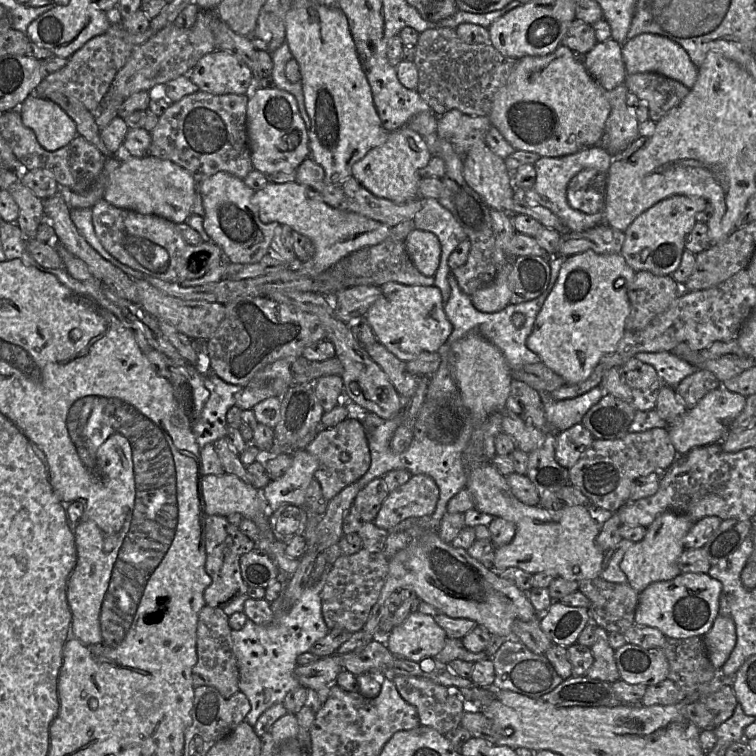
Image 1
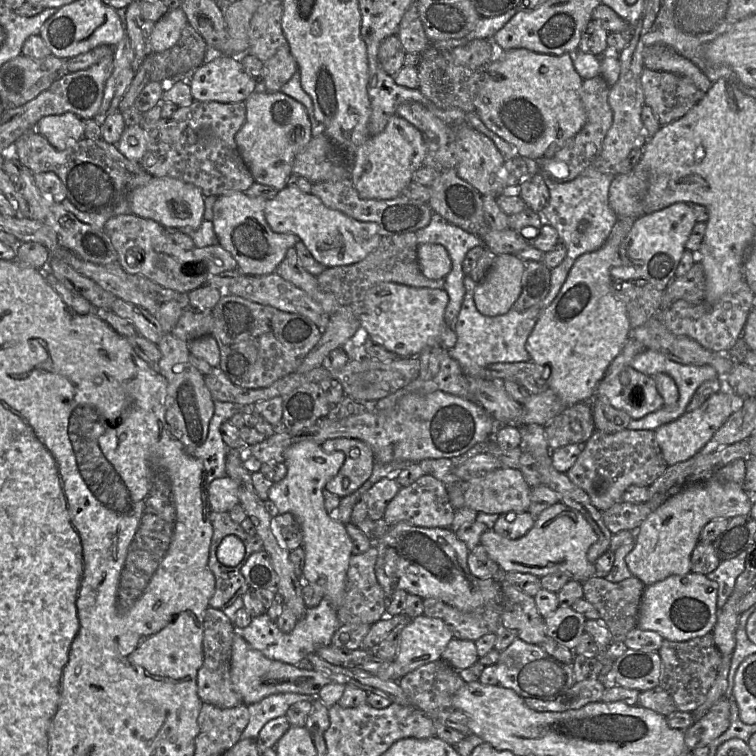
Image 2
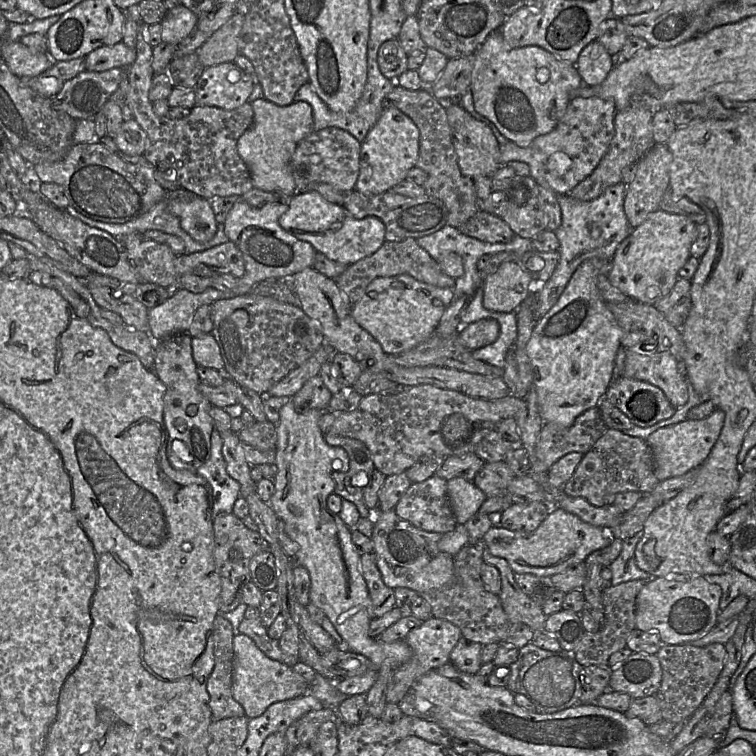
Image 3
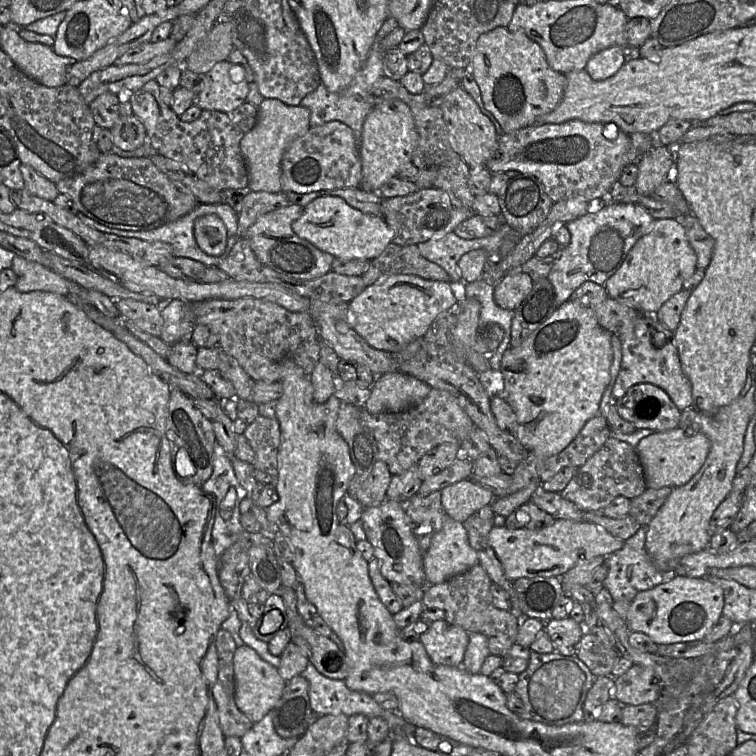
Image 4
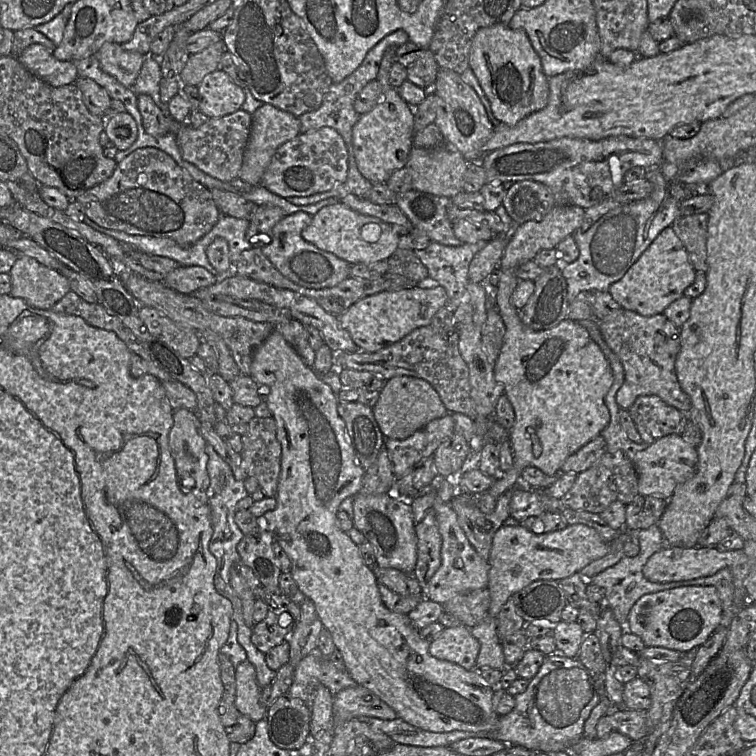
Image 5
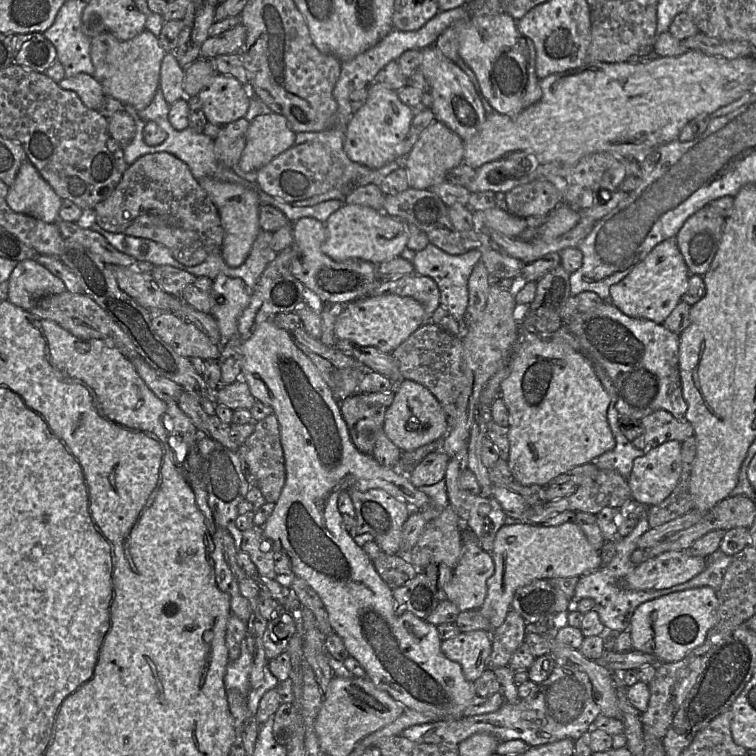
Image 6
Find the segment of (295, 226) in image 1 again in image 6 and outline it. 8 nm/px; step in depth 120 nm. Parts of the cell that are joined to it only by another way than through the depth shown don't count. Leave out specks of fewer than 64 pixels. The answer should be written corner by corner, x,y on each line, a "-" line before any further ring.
342,204
325,222
327,237
322,251
337,262
356,258
374,264
401,256
409,238
407,223
381,210
353,204

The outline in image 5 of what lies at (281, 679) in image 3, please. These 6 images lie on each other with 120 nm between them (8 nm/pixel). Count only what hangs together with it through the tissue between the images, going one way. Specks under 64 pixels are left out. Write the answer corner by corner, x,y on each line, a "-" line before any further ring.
248,661
235,668
235,706
254,722
266,717
268,708
261,703
262,688
257,683
254,666

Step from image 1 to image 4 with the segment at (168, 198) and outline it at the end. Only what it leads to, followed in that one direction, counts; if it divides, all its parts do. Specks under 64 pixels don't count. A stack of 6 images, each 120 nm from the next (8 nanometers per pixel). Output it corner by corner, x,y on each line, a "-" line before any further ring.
215,214
205,215
195,221
194,238
203,252
210,256
220,256
226,248
227,229

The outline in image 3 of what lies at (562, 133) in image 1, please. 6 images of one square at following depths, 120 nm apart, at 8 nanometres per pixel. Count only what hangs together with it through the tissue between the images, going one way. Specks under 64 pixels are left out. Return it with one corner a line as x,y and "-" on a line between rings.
496,30
487,36
485,41
474,53
474,57
475,61
471,75
470,89
472,91
475,110
489,119
507,140
514,142
520,147
527,147
537,136
551,132
557,126
560,118
564,115
571,100
571,94
584,84
574,64
556,58
555,55
539,46
512,47
504,40
500,30

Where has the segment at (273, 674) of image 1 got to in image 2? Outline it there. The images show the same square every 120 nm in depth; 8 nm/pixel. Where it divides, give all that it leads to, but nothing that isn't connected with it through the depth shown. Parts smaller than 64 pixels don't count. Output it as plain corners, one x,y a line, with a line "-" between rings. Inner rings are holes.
324,596
318,606
307,608
305,616
297,620
294,629
289,633
282,632
276,622
265,613
252,617
251,623
247,627
234,626
234,634
244,638
267,658
296,665
308,654
316,653
321,647
330,646
334,633
341,625
329,598
-
278,693
272,694
259,702
247,705
250,718
248,725
242,733
242,738
256,740
263,726
270,720
280,716
285,716
288,708
299,701
312,700
317,696
299,693

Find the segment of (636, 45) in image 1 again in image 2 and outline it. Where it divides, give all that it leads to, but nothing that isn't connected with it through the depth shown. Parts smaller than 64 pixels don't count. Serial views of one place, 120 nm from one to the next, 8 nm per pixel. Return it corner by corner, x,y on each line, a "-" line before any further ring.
653,44
644,48
644,68
670,72
689,79
698,89
707,92
712,85
706,74
691,60
664,44

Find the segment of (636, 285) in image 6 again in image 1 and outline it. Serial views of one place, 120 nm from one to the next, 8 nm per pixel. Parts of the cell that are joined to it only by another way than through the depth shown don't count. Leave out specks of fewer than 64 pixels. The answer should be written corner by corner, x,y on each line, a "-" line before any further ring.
674,195
657,202
640,214
625,231
620,254
636,273
648,271
657,276
672,275
686,250
687,236
697,222
695,216
707,203
704,198
684,195

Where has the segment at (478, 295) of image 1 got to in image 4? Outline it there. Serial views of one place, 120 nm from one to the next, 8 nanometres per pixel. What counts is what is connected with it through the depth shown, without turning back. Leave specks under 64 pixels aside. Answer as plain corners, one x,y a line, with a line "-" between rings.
520,267
513,269
494,287
494,300
500,308
515,311
528,297
533,285
530,276

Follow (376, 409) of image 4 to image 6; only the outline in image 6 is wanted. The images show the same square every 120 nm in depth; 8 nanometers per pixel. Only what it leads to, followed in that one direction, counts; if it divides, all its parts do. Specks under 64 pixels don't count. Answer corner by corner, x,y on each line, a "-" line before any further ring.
403,379
396,384
394,399
384,415
386,436
402,451
412,451
426,444
441,441
448,433
448,425
438,399
420,383

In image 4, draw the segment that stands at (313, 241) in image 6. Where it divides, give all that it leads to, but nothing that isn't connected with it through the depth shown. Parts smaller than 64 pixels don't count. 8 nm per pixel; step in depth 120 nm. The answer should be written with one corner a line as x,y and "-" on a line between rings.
292,203
266,213
248,229
244,238
250,242
255,256
266,267
291,279
312,280
330,272
335,257
319,250
293,232
292,223
300,218
302,213
303,207

